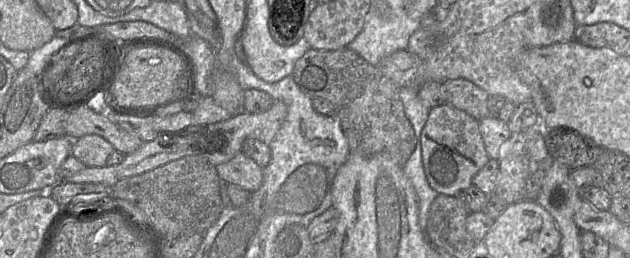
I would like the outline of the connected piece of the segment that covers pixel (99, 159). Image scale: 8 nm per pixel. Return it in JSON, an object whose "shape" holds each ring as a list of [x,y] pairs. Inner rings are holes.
{"shape":[[[85,135],[73,140],[71,155],[86,167],[103,167],[111,153],[113,145],[99,135]]]}

